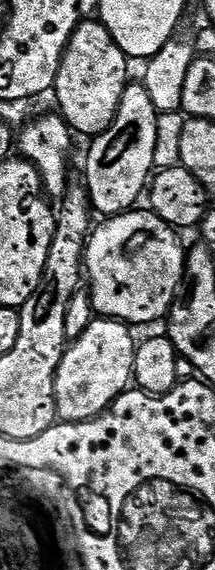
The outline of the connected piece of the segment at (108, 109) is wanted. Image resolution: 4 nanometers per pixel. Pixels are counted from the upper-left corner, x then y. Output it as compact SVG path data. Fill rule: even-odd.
M97 19L83 22L72 34L62 56L53 95L58 95L58 108L63 120L75 133L93 138L106 131L113 123L121 96L126 90L128 58L116 46L112 34Z

